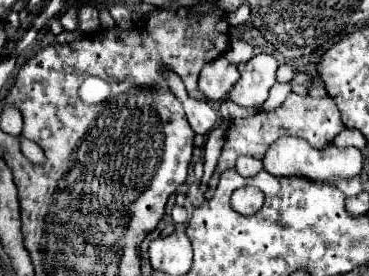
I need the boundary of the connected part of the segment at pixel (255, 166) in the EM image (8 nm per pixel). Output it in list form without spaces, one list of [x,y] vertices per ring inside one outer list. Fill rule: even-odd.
[[[238,158],[236,162],[236,172],[240,176],[256,176],[262,170],[262,162],[254,160],[254,158]]]

